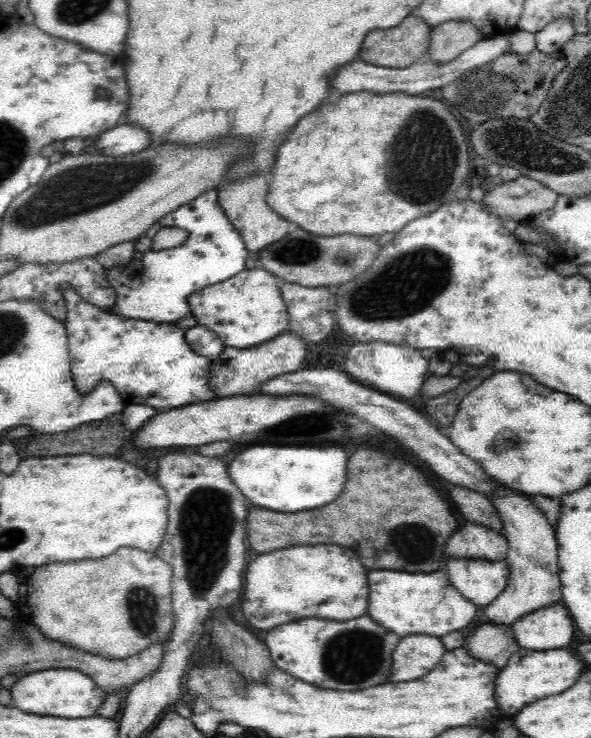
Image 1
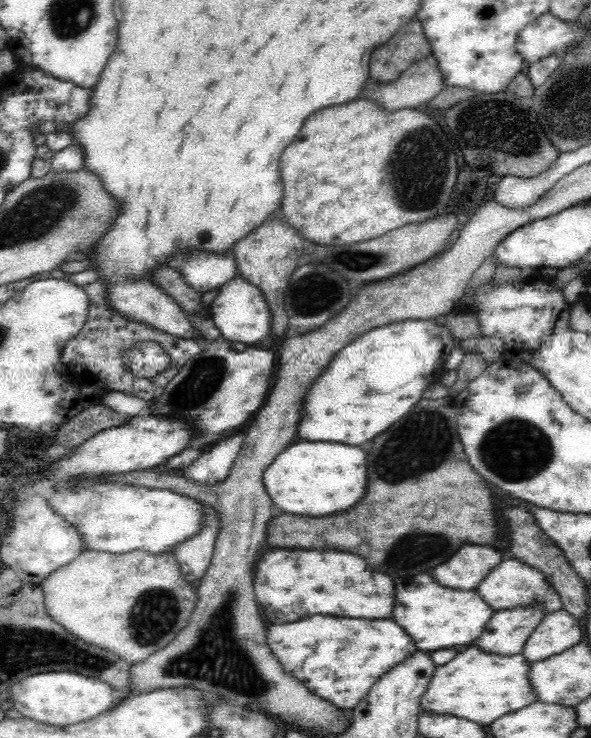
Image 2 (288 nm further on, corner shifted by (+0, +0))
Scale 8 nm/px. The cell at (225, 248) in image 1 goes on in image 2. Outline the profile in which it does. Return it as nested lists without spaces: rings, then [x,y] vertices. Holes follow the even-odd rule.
[[[194,252],[192,256],[176,254],[168,266],[178,270],[190,288],[194,288],[198,294],[220,290],[226,282],[230,282],[234,274],[234,252],[226,254],[206,254],[206,252]]]

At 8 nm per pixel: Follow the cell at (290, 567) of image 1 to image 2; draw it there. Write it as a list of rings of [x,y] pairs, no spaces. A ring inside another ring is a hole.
[[[270,550],[254,570],[256,602],[270,624],[290,624],[312,614],[382,620],[392,616],[394,582],[372,570],[362,558],[346,552],[318,550]]]

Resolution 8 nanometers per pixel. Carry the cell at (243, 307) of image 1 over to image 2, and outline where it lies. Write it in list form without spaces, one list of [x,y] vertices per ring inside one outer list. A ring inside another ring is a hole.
[[[234,276],[230,282],[226,282],[220,288],[220,294],[216,300],[208,306],[208,314],[216,328],[220,330],[222,338],[234,342],[244,342],[244,344],[256,344],[258,340],[264,340],[272,332],[272,312],[268,308],[268,302],[264,300],[264,294],[256,286],[252,286],[248,280],[242,276]]]

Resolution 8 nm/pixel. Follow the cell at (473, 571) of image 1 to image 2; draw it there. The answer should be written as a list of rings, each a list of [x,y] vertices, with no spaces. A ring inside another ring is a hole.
[[[516,558],[504,560],[504,562],[498,564],[496,568],[492,568],[492,572],[476,586],[476,592],[478,592],[480,598],[482,598],[488,606],[492,606],[496,612],[500,612],[500,610],[510,610],[510,608],[518,608],[518,606],[528,606],[528,604],[532,604],[532,602],[536,602],[536,600],[538,600],[540,604],[544,604],[542,608],[546,608],[548,614],[558,612],[558,610],[564,610],[556,588],[552,588],[552,584],[546,580],[546,576],[544,576],[540,570],[536,570],[536,568],[520,562],[520,560],[516,560]]]

